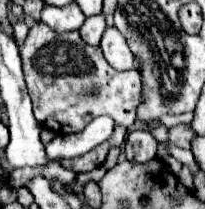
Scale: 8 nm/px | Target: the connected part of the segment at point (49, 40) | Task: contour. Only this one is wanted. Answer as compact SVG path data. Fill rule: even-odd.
M36 23L24 47L20 49L28 93L34 105L34 117L42 127L58 133L80 133L94 117L110 115L116 125L130 129L136 121L136 107L140 105L140 73L112 69L100 47L82 41L78 31L56 33L44 23Z

